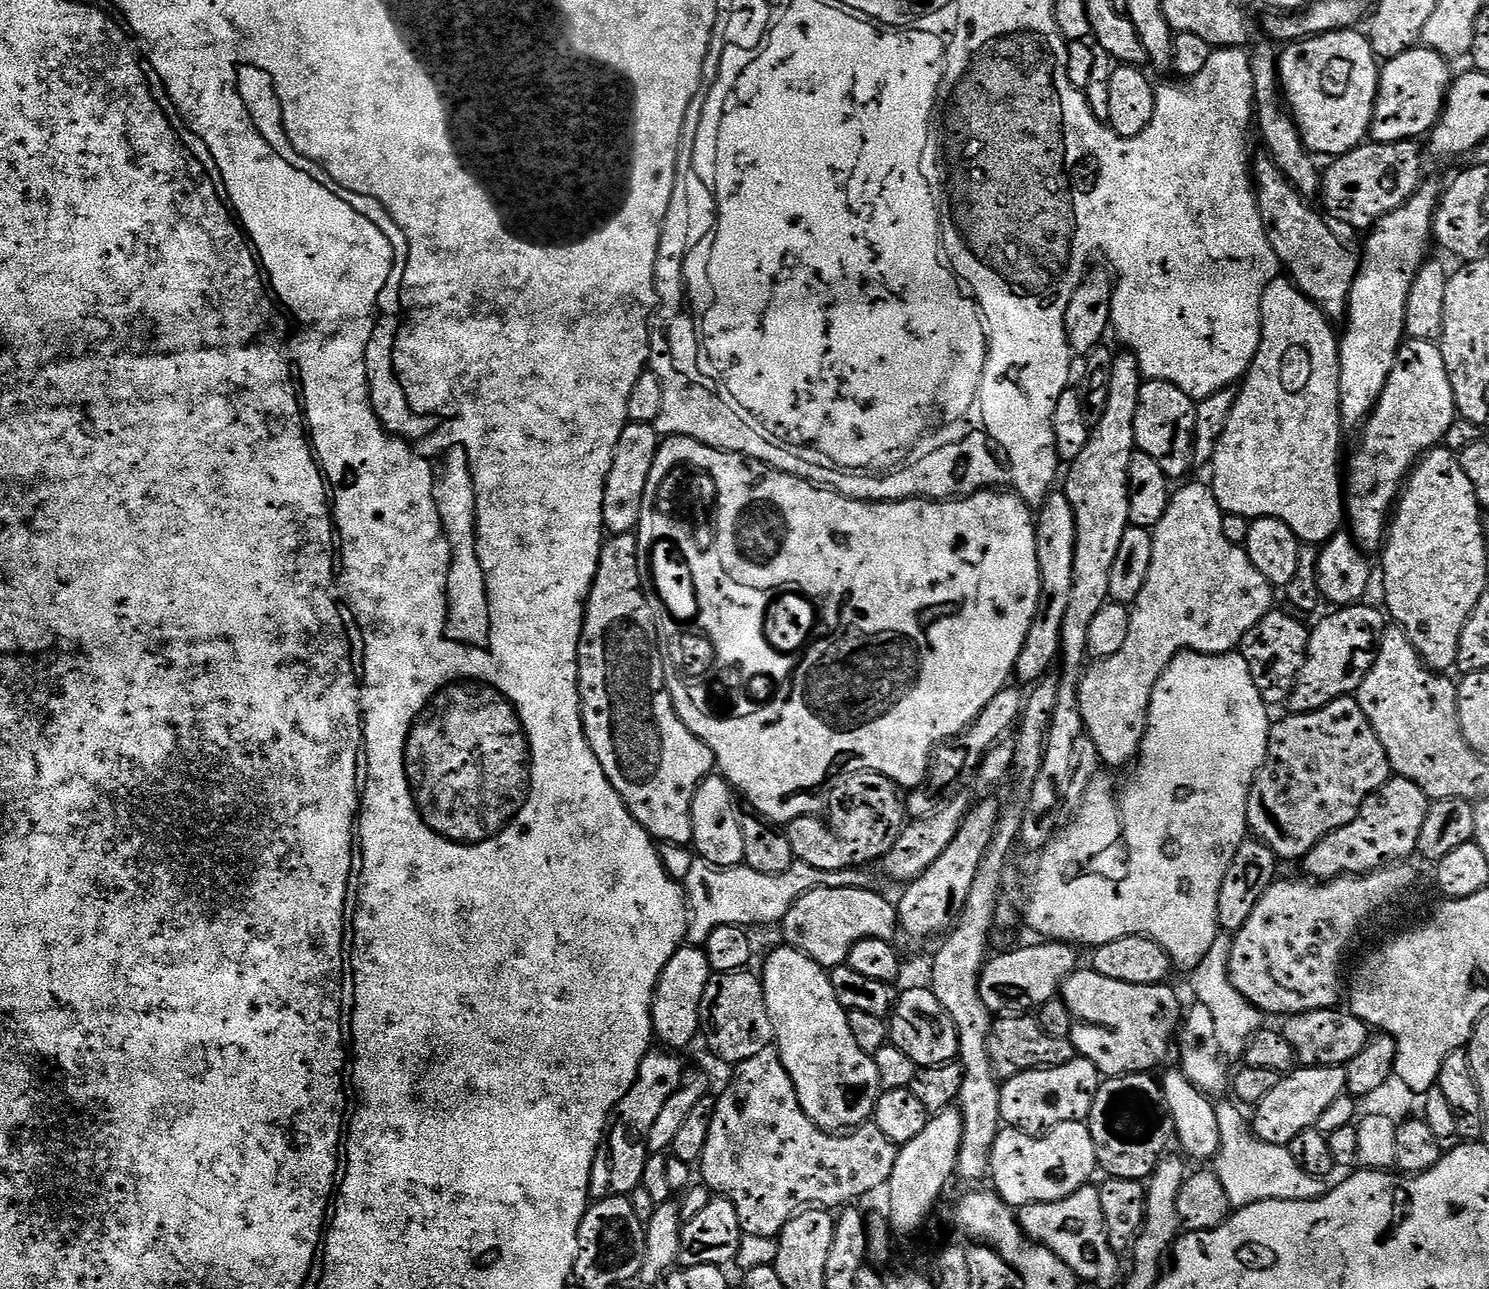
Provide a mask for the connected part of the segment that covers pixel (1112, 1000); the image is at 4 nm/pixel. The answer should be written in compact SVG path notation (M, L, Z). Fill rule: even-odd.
M1088 966L1071 972L1064 980L1062 999L1075 1021L1070 1039L1077 1053L1083 1059L1094 1062L1104 1078L1156 1070L1152 1068L1158 1067L1167 1058L1168 1047L1173 1047L1174 1037L1182 1023L1180 1000L1175 990L1168 987L1167 983L1134 986L1130 982L1114 982L1114 978L1106 978Z

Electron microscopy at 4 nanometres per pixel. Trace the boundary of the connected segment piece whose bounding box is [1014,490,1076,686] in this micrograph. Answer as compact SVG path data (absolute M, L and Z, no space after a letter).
M1063 490L1049 492L1044 503L1039 505L1036 522L1036 549L1040 571L1040 597L1026 642L1022 642L1022 654L1014 673L1021 685L1031 686L1049 675L1057 663L1062 638L1062 618L1066 618L1066 606L1070 602L1070 586L1074 586L1074 550L1076 549L1076 519L1074 510Z

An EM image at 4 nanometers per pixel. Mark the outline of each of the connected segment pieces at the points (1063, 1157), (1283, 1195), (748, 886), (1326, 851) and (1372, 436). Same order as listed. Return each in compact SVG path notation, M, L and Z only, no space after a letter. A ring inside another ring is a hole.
M1082 1120L1062 1122L1043 1136L1027 1136L1016 1128L1004 1126L994 1138L991 1187L1013 1210L1038 1202L1058 1202L1089 1183L1097 1172L1094 1138L1090 1138L1088 1125Z
M1219 1101L1216 1104L1220 1148L1213 1157L1212 1171L1225 1187L1226 1198L1229 1199L1234 1210L1266 1200L1308 1201L1325 1195L1328 1186L1321 1177L1306 1173L1306 1170L1303 1170L1291 1157L1287 1145L1262 1143L1252 1132L1247 1117L1240 1115L1241 1107L1233 1101L1230 1102Z
M699 858L693 859L686 878L684 877L685 896L688 897L689 921L687 943L702 946L718 926L738 925L751 927L762 924L781 923L790 906L802 894L814 888L858 888L861 887L859 869L846 871L822 871L800 861L793 861L792 866L781 875L766 875L754 871L748 865L735 865L719 868L705 863Z
M1393 775L1377 792L1366 798L1364 805L1358 810L1354 822L1334 830L1308 851L1308 855L1302 860L1302 865L1304 864L1305 870L1308 871L1305 873L1311 879L1323 882L1337 880L1339 876L1365 876L1368 872L1385 868L1387 864L1407 861L1408 855L1416 852L1418 833L1422 831L1422 822L1426 822L1429 803L1428 795L1418 786L1414 786L1414 782Z
M1408 340L1401 344L1400 351L1396 353L1394 370L1371 416L1363 425L1364 441L1360 444L1360 453L1346 464L1346 520L1349 525L1352 523L1350 535L1361 549L1381 547L1386 536L1386 513L1396 504L1398 493L1408 473L1425 452L1443 441L1440 439L1451 430L1452 423L1457 423L1457 420L1454 390L1446 374L1446 362L1440 353L1439 343L1430 340Z

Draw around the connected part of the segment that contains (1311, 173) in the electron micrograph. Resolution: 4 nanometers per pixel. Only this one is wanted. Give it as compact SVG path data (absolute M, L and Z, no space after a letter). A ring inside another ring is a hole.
M1263 42L1250 55L1250 74L1254 74L1254 124L1260 127L1260 136L1264 139L1263 151L1272 157L1272 161L1282 170L1282 174L1295 186L1297 192L1305 198L1316 198L1320 194L1321 169L1316 169L1317 161L1313 153L1302 142L1298 126L1291 112L1286 110L1284 97L1280 91L1280 65L1278 52L1271 43Z

